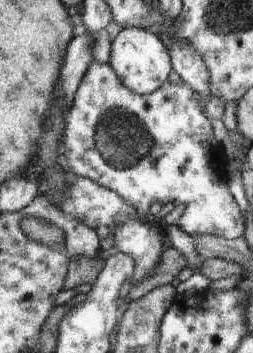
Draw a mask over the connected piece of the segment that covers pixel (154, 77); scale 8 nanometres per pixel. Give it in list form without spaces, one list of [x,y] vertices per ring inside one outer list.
[[[127,27],[111,43],[111,56],[108,63],[131,92],[150,95],[164,85],[168,80],[168,74],[172,72],[166,48],[158,35],[151,34],[140,27]]]

